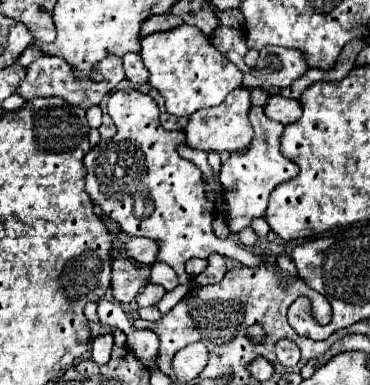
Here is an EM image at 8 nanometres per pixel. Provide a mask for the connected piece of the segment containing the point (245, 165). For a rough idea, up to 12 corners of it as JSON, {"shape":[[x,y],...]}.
{"shape":[[249,109],[255,137],[219,181],[231,233],[265,215],[299,167],[279,149],[283,123]]}

